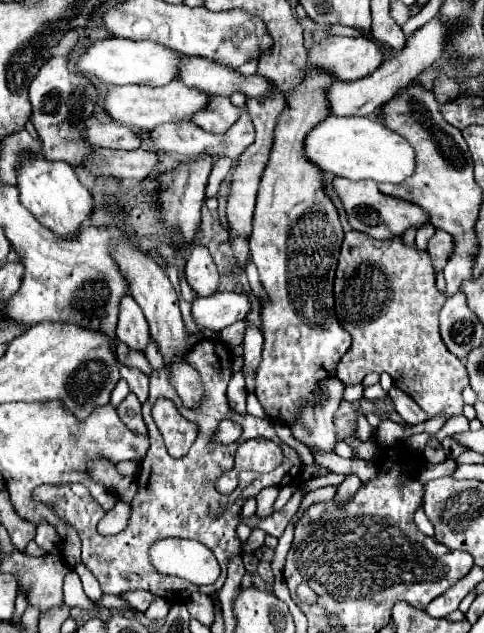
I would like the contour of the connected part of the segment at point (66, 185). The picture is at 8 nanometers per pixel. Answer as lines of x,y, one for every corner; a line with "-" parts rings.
23,152
19,156
17,168
17,188
19,188
19,198
21,204
41,220
47,228
53,228
59,236
69,236
77,232
83,222
89,218
93,210
93,200
89,190
79,182
75,170
67,162
51,162
45,158
43,152
33,154
33,152

